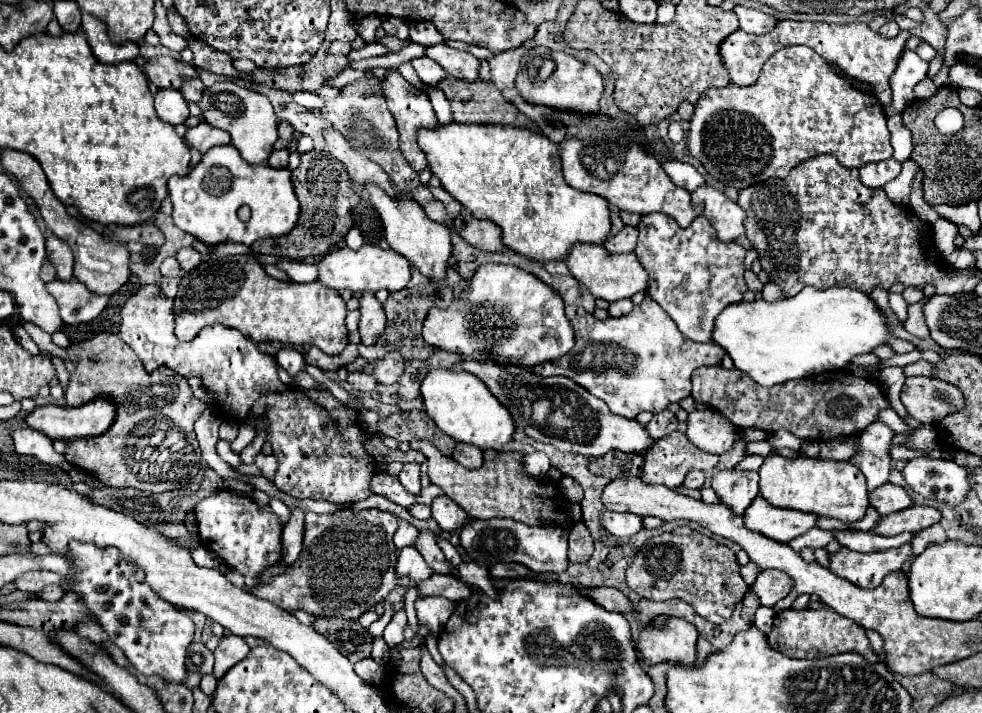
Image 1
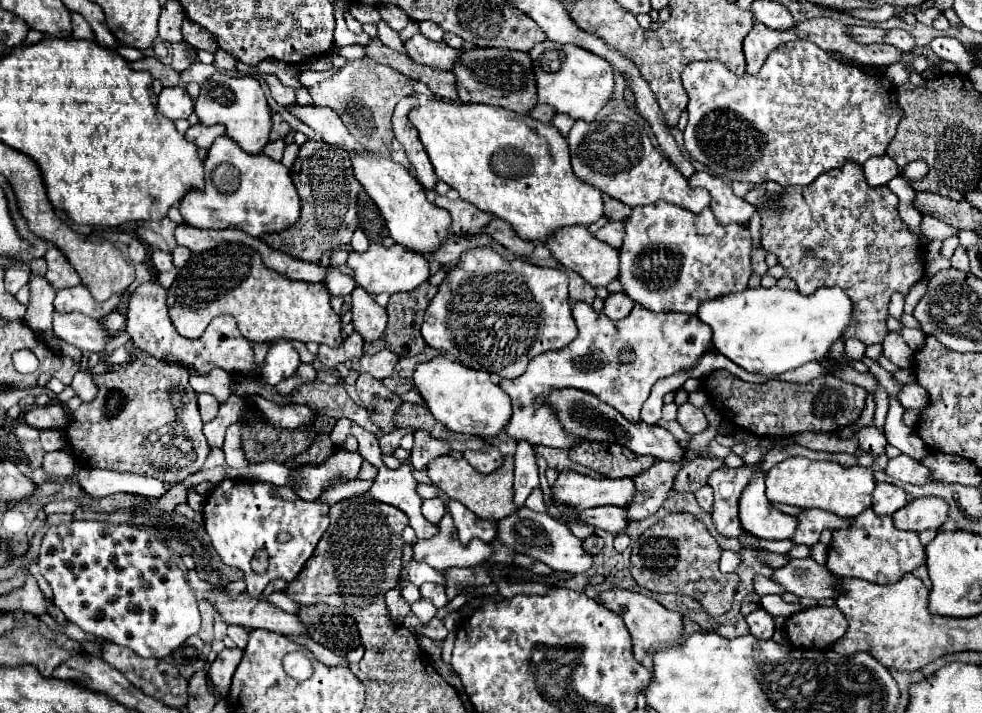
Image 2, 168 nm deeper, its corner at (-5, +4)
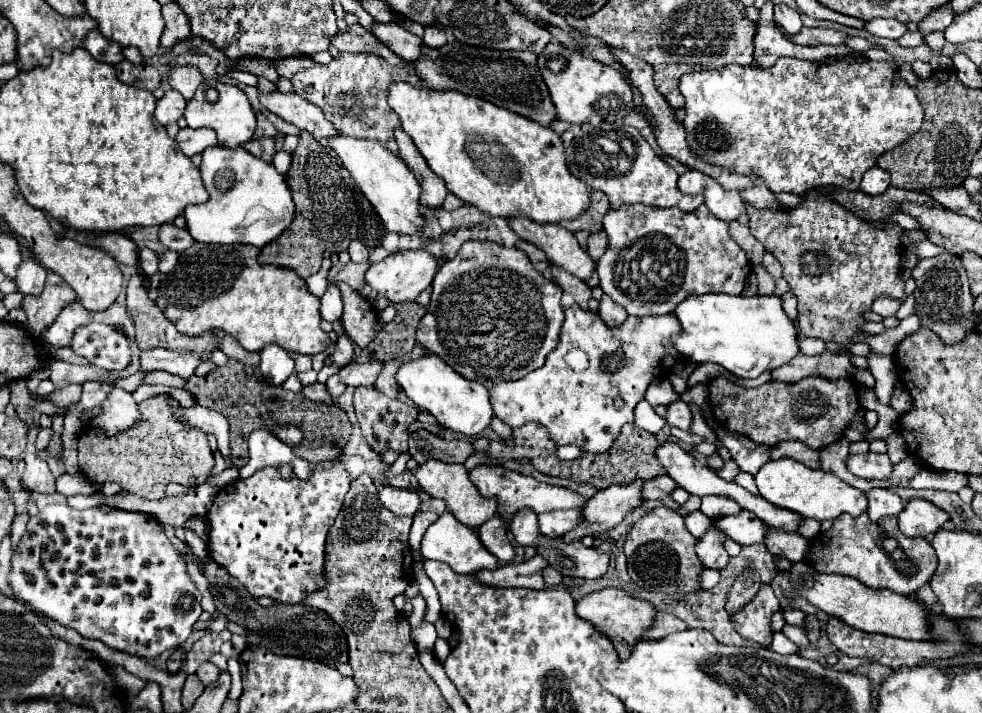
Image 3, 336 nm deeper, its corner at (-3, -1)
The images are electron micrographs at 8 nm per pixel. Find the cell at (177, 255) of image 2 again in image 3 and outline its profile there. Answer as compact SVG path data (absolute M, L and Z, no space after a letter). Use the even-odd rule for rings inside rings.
M165 251L163 255L159 255L159 271L161 273L169 273L175 265L177 265L177 253L175 251Z

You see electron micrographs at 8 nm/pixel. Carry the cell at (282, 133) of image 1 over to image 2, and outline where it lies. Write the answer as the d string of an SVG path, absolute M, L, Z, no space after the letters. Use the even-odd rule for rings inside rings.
M273 114L273 130L271 130L271 142L279 140L279 138L285 138L285 136L289 134L289 130L291 130L291 126L289 126L289 124L285 124L281 116Z

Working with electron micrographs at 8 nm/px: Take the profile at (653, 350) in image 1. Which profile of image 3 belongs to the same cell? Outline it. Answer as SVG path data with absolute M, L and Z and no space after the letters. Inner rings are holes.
M571 305L565 309L559 345L547 355L545 365L519 381L497 383L489 389L493 411L513 429L535 421L547 427L557 445L579 445L583 451L605 453L617 439L621 427L633 421L633 409L645 397L649 383L665 375L677 363L679 355L671 345L673 333L679 333L679 321L671 315L629 317L619 327L607 327L597 313Z

